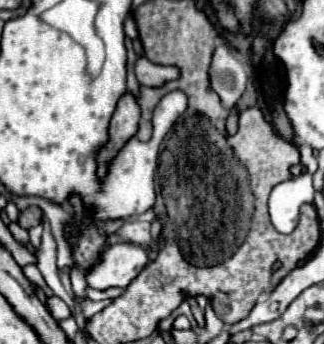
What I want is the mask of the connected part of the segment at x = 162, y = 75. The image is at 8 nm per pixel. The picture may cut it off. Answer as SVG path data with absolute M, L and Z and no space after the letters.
M145 56L137 60L135 74L137 74L137 80L149 88L159 88L165 82L179 78L179 70L175 66L159 66L149 62Z

